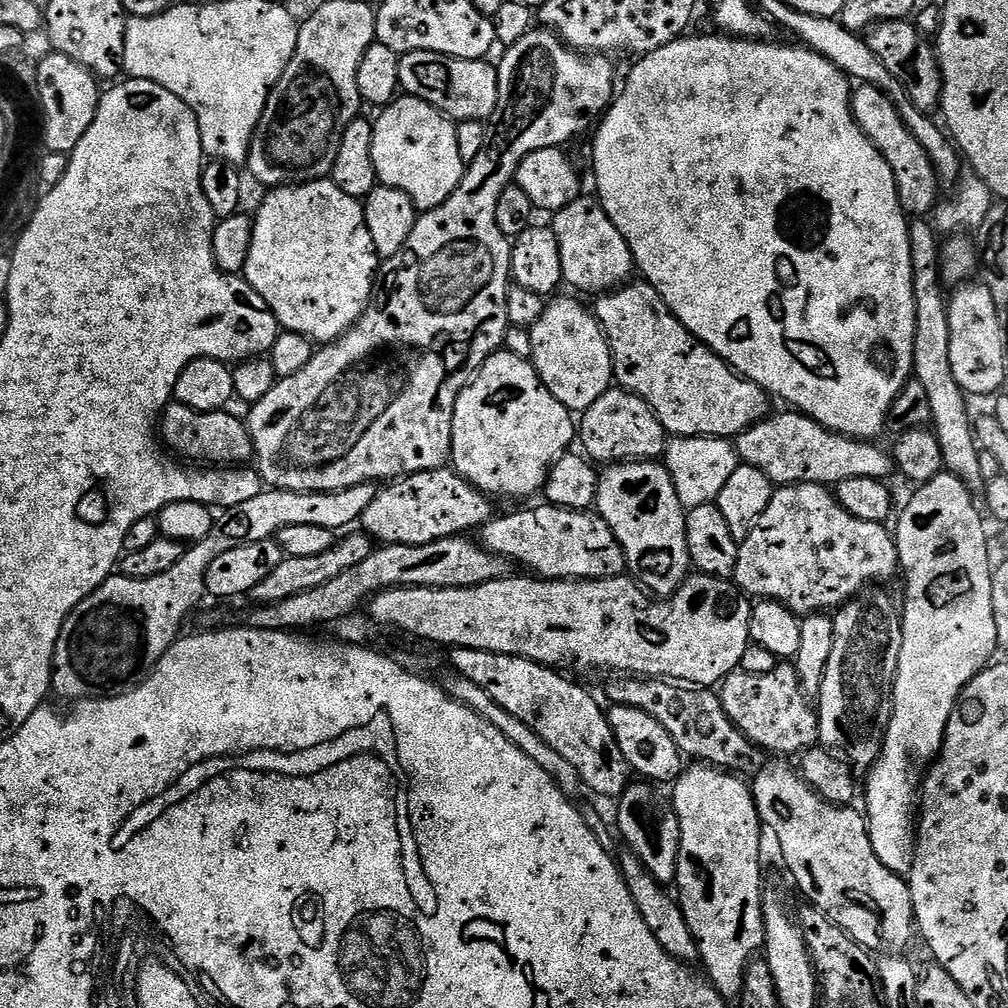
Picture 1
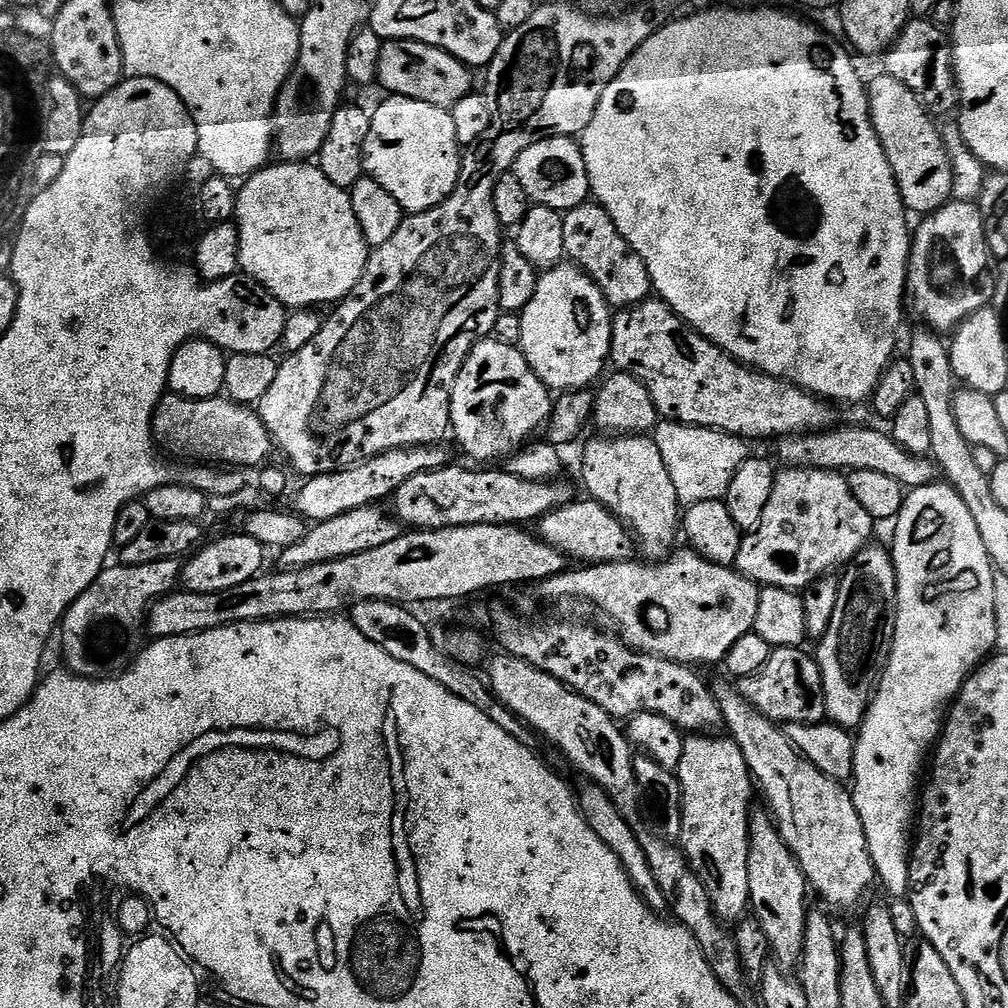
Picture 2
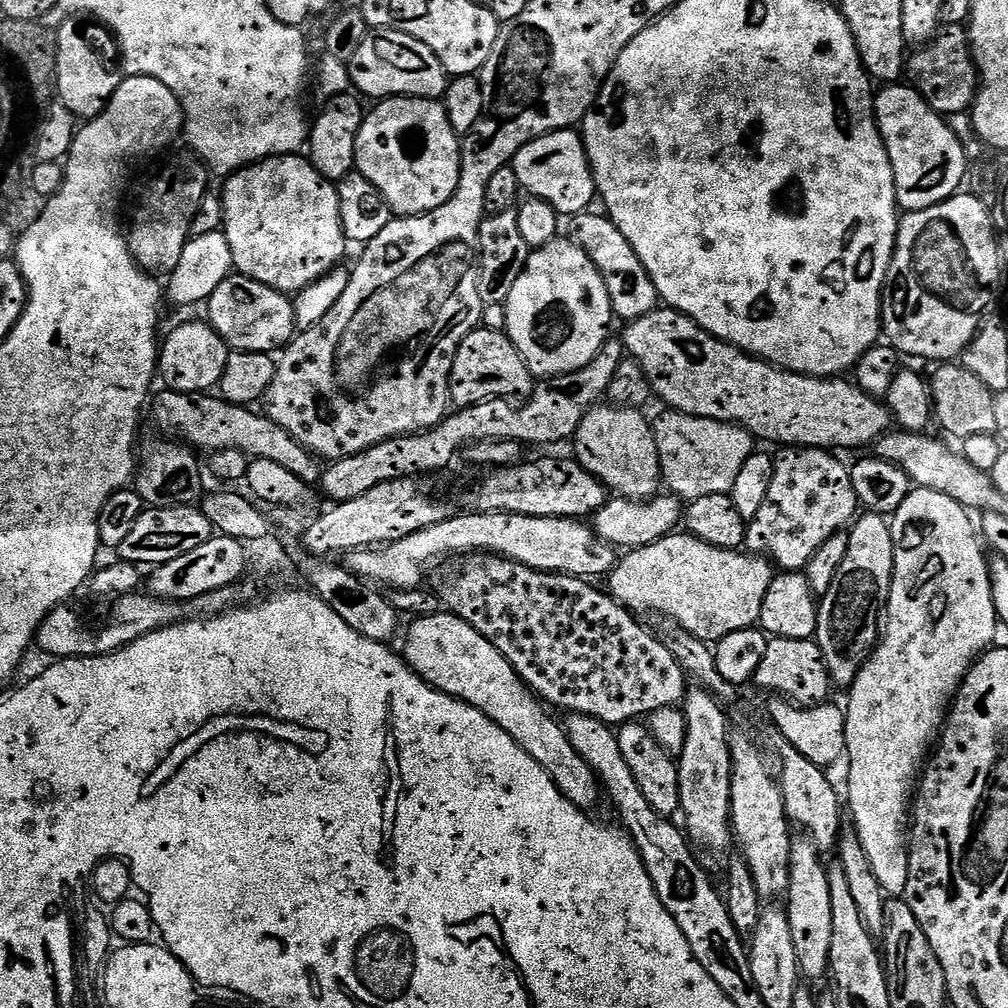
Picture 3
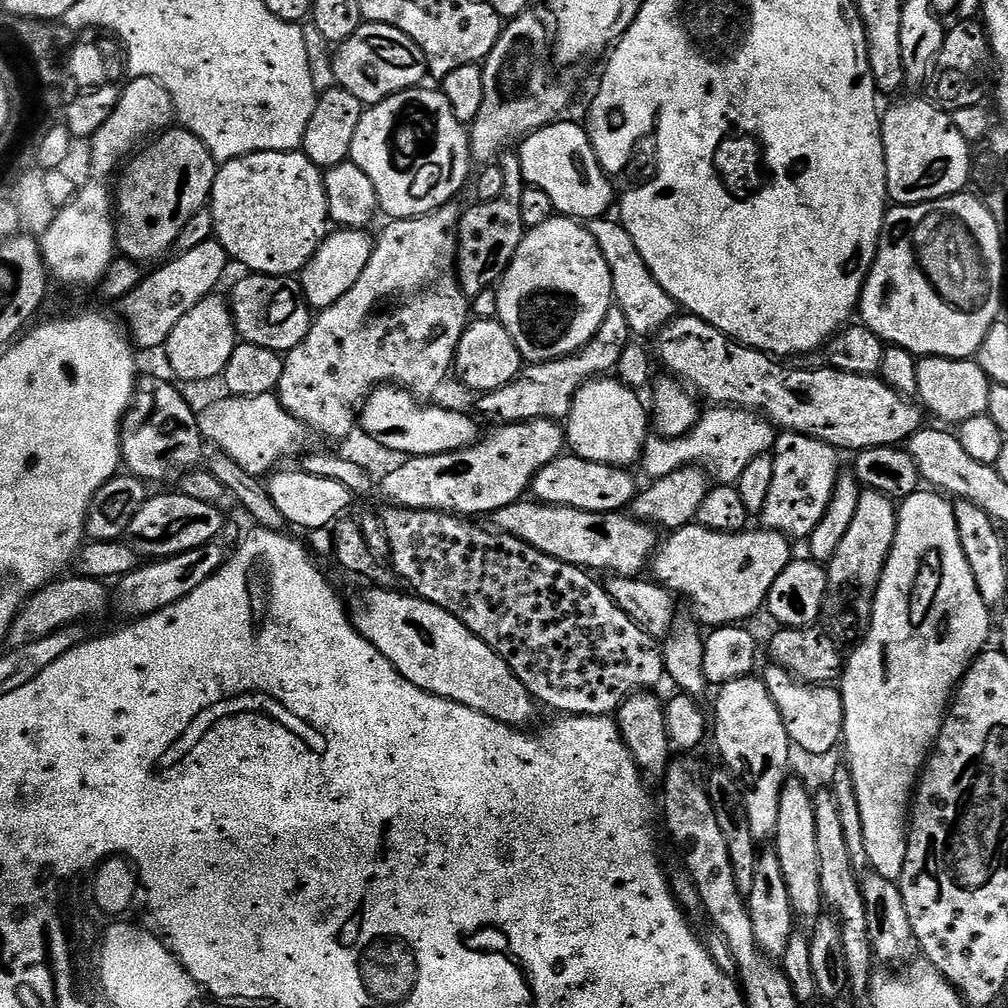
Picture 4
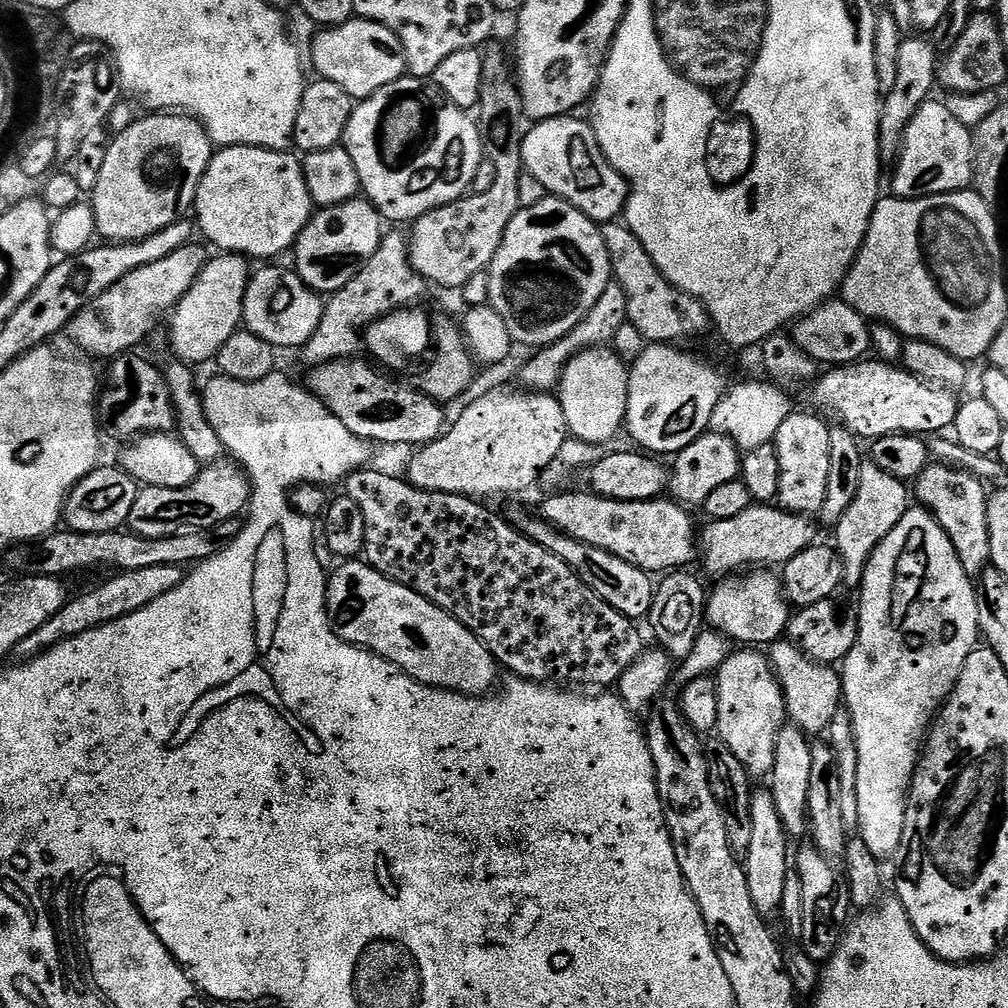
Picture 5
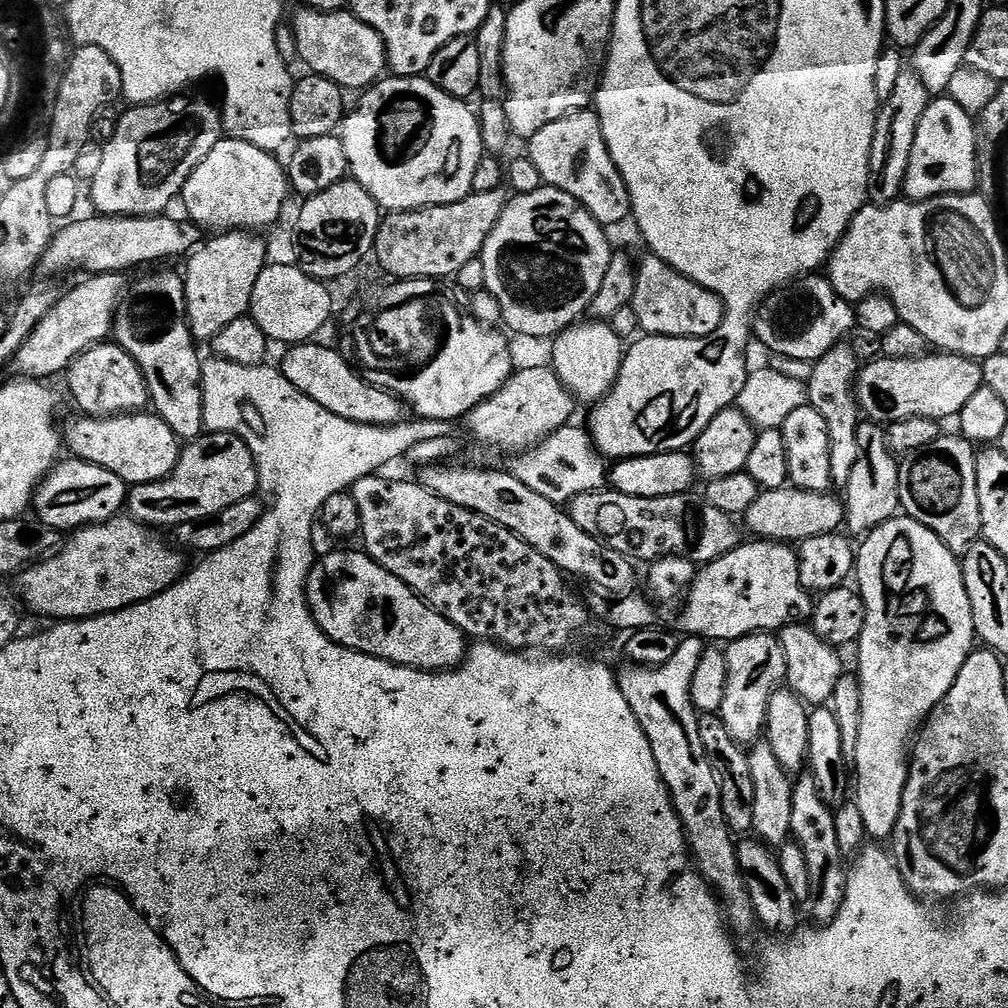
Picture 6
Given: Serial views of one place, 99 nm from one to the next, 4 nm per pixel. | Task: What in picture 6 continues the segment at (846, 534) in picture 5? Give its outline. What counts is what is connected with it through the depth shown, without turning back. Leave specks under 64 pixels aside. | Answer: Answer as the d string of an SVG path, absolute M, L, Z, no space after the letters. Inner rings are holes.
M875 422L861 423L858 430L858 462L854 462L846 492L846 528L853 537L863 537L901 511L900 460L888 445L887 431Z

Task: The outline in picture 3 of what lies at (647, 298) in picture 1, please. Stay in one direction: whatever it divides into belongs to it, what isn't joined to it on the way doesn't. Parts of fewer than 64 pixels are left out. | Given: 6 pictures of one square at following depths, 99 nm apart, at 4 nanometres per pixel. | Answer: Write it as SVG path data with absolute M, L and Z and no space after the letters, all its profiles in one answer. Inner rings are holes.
M658 306L650 314L646 314L642 318L631 321L627 325L628 328L622 333L624 341L625 353L631 359L638 362L638 366L642 366L642 370L646 374L646 378L650 382L655 399L658 401L665 400L667 407L674 412L684 413L698 418L720 420L723 424L740 425L746 431L750 432L757 441L769 440L772 444L780 444L779 446L803 446L805 448L822 448L825 450L840 450L836 448L864 448L875 445L876 441L889 431L890 425L893 423L891 412L877 397L868 396L858 387L851 379L848 378L825 378L823 376L803 376L797 372L787 372L785 368L777 368L774 364L768 364L764 360L760 360L756 356L749 356L743 352L741 348L736 348L732 344L728 344L725 340L719 340L717 336L711 336L700 324L696 324L689 316L684 316L677 312L675 308L667 306Z

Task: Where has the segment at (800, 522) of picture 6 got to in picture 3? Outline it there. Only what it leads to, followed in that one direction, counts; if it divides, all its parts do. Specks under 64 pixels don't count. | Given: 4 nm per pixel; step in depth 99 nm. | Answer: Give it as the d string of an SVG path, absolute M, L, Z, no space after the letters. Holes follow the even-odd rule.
M680 535L664 536L650 546L625 551L606 577L606 588L612 599L633 614L661 612L699 640L709 642L719 642L726 638L726 634L734 634L734 630L753 627L762 614L762 598L766 598L766 590L770 590L774 575L773 565L759 554L710 546L694 535Z

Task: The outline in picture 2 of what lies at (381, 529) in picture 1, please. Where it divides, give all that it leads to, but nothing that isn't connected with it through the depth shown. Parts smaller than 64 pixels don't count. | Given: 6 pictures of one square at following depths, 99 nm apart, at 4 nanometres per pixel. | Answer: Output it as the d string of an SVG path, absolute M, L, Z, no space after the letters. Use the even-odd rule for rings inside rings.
M449 466L439 468L426 474L414 474L391 497L391 511L401 525L412 530L442 530L454 526L478 526L479 524L511 524L513 526L528 526L528 523L539 521L548 512L555 512L563 504L570 504L574 499L572 488L563 478L552 480L528 481L510 474L505 470L499 472L475 472L472 468L455 468Z

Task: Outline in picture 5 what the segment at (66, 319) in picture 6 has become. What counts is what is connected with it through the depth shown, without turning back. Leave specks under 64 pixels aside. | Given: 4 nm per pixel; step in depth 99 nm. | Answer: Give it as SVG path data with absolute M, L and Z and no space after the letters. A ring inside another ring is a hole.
M199 243L182 246L174 250L174 254L162 258L162 262L150 262L150 266L126 274L122 282L114 282L106 294L94 298L90 306L83 308L66 329L67 335L72 335L73 342L85 352L81 353L88 358L115 358L139 349L136 347L155 330L156 323L164 315L165 319L175 309L208 264L209 249Z

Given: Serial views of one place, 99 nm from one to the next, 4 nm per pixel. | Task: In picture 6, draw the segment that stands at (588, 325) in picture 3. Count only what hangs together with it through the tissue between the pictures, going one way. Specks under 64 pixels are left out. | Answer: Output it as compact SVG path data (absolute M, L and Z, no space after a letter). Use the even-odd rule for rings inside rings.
M545 186L534 190L530 194L513 195L508 201L506 210L502 210L502 218L498 218L498 226L494 226L494 230L490 230L490 238L486 238L486 246L482 253L482 259L486 266L484 288L490 294L494 294L494 298L498 298L498 306L502 306L502 314L504 315L503 323L505 325L509 324L513 333L532 334L537 338L542 338L543 336L555 338L561 332L566 331L567 328L571 328L573 324L577 323L592 305L594 294L598 294L598 290L602 286L602 278L606 278L606 266L610 266L610 258L614 255L614 248L608 245L608 236L604 232L607 231L601 224L573 196L566 194L562 190Z

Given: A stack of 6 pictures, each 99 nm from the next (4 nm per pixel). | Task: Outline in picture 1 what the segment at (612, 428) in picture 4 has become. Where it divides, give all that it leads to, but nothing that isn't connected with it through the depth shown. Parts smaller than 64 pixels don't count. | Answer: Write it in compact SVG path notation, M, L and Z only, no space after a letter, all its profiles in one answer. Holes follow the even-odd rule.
M621 462L605 467L599 473L595 511L614 530L614 538L624 551L631 579L656 598L671 598L688 579L690 561L686 546L686 509L679 501L671 474L660 462Z

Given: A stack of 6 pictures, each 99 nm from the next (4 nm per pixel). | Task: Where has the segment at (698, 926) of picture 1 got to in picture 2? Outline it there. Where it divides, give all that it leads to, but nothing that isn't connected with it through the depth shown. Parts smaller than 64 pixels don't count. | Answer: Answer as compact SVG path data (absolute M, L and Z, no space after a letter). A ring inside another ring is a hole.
M692 734L685 739L682 746L682 762L674 769L676 779L680 782L680 827L679 847L688 859L692 872L706 886L706 894L716 912L716 919L732 926L745 919L750 905L748 895L748 802L754 796L752 773L742 758L742 750L724 734Z

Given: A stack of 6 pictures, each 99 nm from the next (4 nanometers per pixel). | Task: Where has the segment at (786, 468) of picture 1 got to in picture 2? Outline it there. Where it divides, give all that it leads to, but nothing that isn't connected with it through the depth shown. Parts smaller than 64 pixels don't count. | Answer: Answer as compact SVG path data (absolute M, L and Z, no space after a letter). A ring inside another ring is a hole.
M833 427L827 432L810 432L802 436L783 437L779 441L780 456L784 459L783 463L790 468L821 468L822 470L843 473L854 470L875 470L875 472L887 474L889 478L894 478L894 482L898 482L905 490L921 488L937 479L938 468L931 459L915 456L906 450L902 450L902 446L898 446L898 442L894 442L894 438L887 431L879 432L876 428L840 427Z

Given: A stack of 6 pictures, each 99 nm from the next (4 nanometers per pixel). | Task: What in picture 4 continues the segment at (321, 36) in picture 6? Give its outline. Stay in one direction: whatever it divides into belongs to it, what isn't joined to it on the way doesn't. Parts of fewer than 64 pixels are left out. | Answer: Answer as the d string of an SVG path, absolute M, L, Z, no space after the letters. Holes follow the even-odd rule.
M363 23L335 49L336 57L332 60L332 72L336 75L335 83L354 94L361 104L371 106L385 100L394 93L404 92L408 88L421 85L427 77L428 63L421 47L389 24Z

